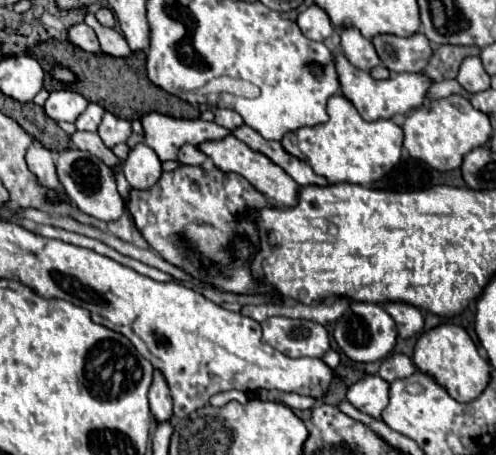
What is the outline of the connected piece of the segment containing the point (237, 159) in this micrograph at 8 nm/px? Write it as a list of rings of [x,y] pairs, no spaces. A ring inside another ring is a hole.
[[[227,137],[221,141],[211,141],[211,143],[201,143],[199,149],[215,163],[215,167],[219,167],[221,171],[233,171],[243,175],[255,189],[259,189],[265,197],[269,197],[277,207],[295,207],[297,205],[297,197],[299,197],[299,185],[291,179],[291,175],[287,175],[279,165],[275,165],[267,155],[253,151],[251,147],[247,147],[243,141],[239,141],[237,137]]]

